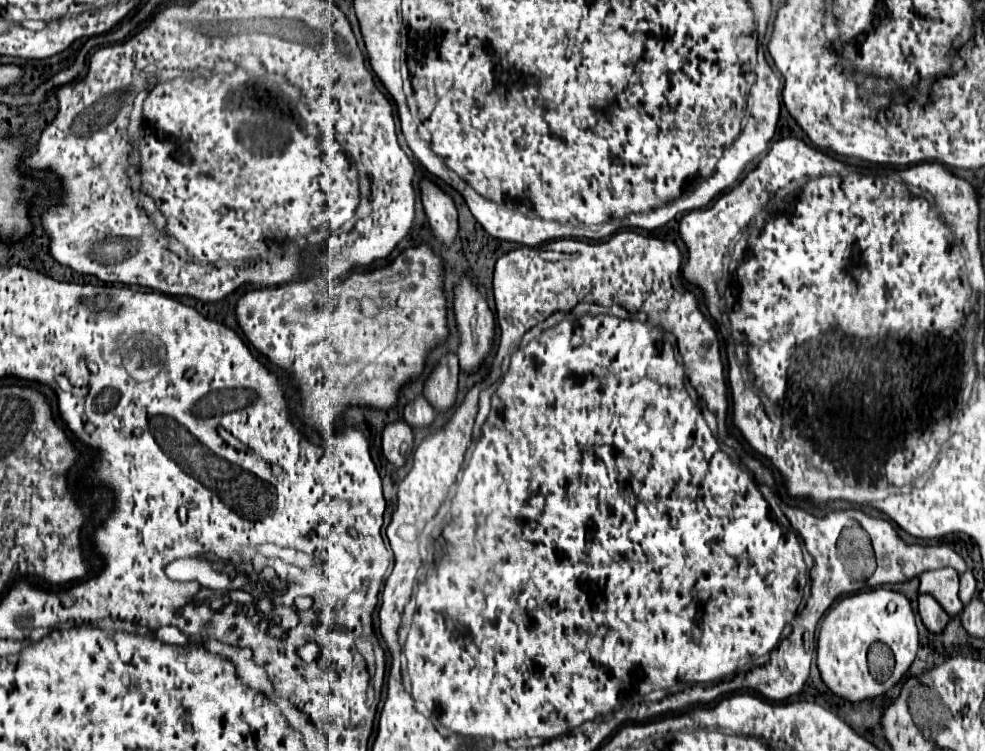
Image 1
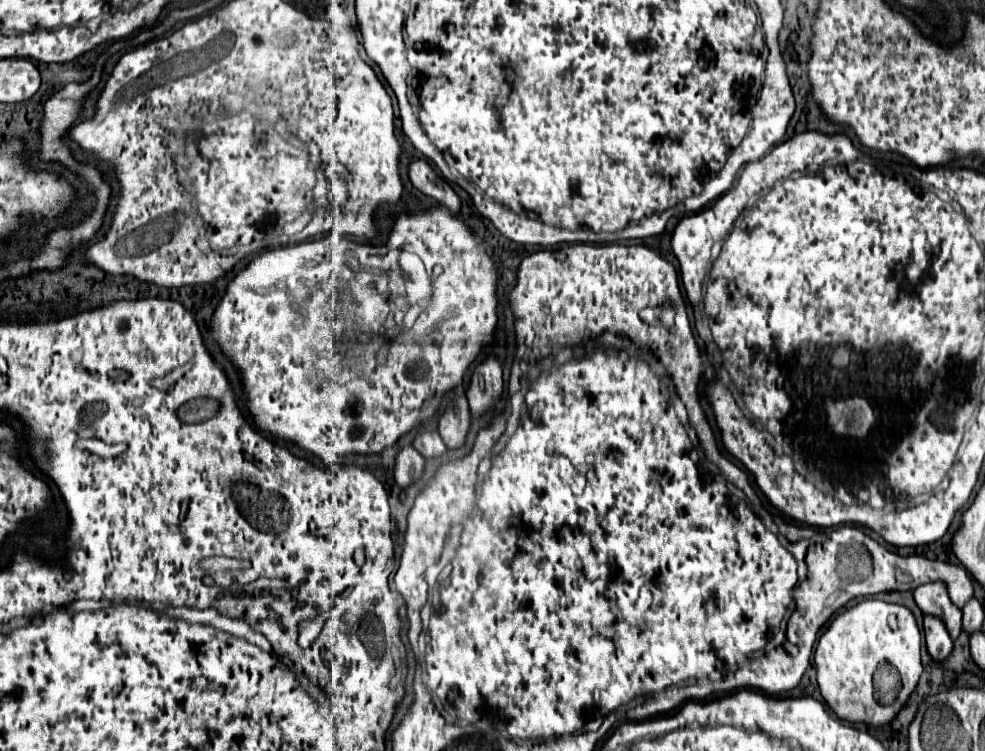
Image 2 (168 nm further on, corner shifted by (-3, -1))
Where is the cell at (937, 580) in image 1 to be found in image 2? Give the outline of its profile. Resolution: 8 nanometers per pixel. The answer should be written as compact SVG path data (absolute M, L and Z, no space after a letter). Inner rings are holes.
M943 583L921 585L913 591L913 597L915 597L915 603L923 615L933 615L933 617L941 619L953 641L959 637L961 611L955 609L955 605L951 603L951 599L947 595L947 587Z

